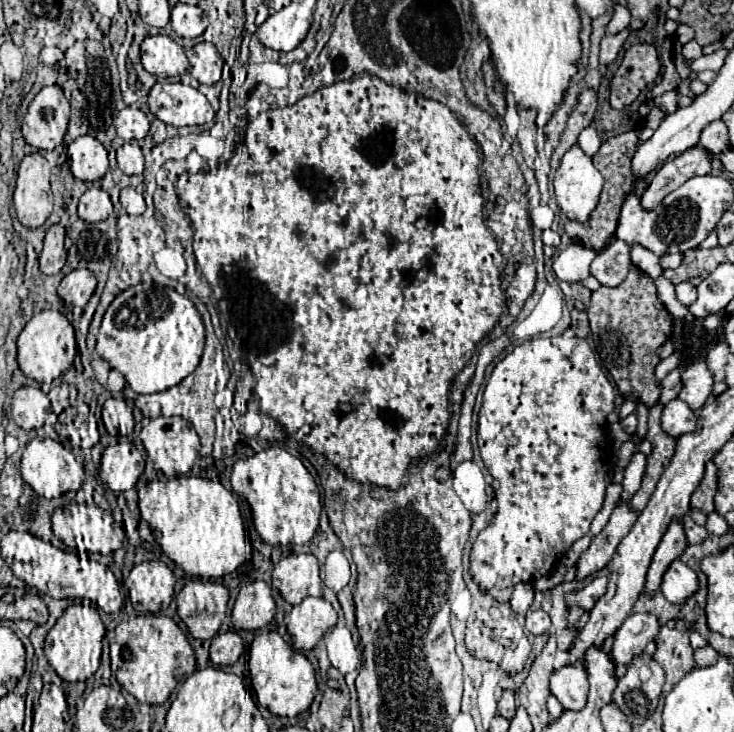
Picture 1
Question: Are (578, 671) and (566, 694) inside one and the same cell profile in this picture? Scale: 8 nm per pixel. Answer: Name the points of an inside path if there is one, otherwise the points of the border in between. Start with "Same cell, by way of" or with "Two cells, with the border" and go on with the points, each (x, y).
Same cell, by way of (563, 691)

